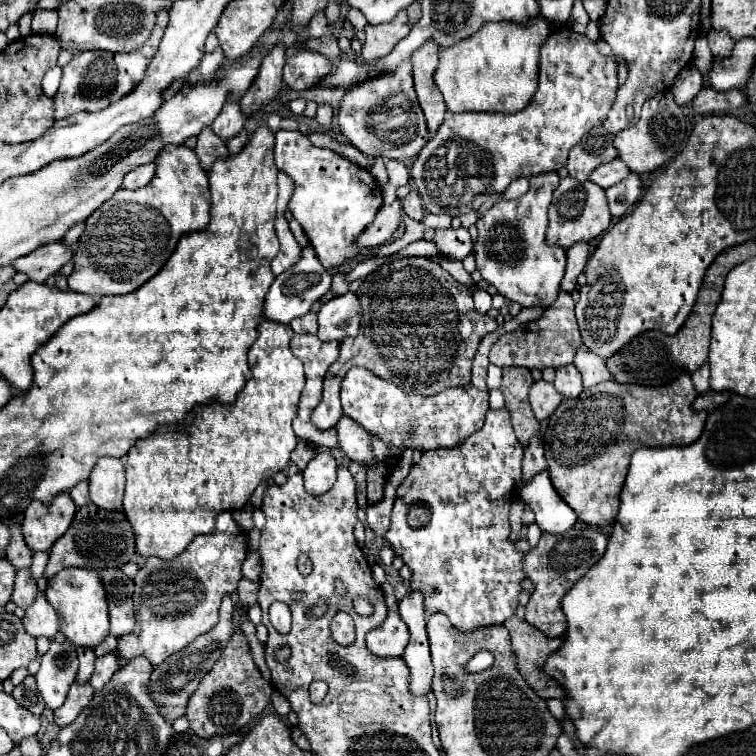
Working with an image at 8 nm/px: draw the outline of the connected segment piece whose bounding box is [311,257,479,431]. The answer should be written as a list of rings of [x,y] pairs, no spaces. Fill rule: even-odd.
[[[405,257],[401,261],[383,267],[357,289],[363,307],[361,331],[355,339],[343,339],[339,359],[329,367],[323,383],[323,399],[311,413],[311,423],[317,429],[325,431],[335,425],[335,419],[341,415],[339,387],[341,375],[351,367],[365,367],[377,377],[395,383],[403,391],[415,389],[421,395],[435,395],[455,385],[467,385],[471,381],[471,363],[477,353],[479,343],[475,343],[475,307],[473,307],[473,287],[457,283],[439,263],[427,257]]]

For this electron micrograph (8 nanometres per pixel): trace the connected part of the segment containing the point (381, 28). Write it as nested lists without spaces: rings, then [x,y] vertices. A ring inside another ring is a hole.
[[[401,9],[397,17],[383,25],[365,25],[365,43],[363,43],[363,59],[367,63],[373,63],[381,57],[385,57],[407,33],[411,27],[407,25],[407,13]]]

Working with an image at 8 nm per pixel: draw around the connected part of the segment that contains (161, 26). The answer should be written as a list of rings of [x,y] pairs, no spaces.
[[[161,11],[157,15],[151,39],[135,53],[109,53],[109,51],[83,51],[77,53],[67,67],[63,67],[63,79],[59,91],[55,93],[55,119],[65,119],[77,111],[101,111],[103,107],[119,101],[127,95],[145,75],[149,59],[155,55],[157,45],[167,27],[169,15]]]

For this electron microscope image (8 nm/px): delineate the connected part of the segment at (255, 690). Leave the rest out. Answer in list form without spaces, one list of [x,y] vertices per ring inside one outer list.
[[[237,601],[235,611],[233,611],[233,621],[237,623],[235,633],[231,635],[227,647],[223,649],[219,661],[215,667],[201,679],[197,691],[191,695],[189,705],[187,705],[187,719],[191,725],[191,731],[197,733],[199,737],[213,737],[213,735],[227,735],[227,733],[237,733],[243,727],[247,727],[257,715],[263,713],[263,709],[269,703],[273,685],[267,683],[261,677],[261,671],[257,669],[249,641],[245,633],[241,631],[241,619],[245,617],[243,605]]]

